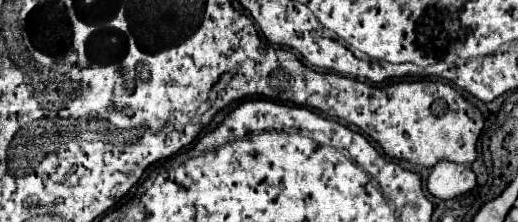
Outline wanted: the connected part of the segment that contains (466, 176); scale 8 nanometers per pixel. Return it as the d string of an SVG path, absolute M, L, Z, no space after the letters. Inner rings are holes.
M442 159L442 163L436 163L432 167L432 173L426 185L434 197L452 199L476 187L476 173L470 169L470 165L460 165L460 163Z

